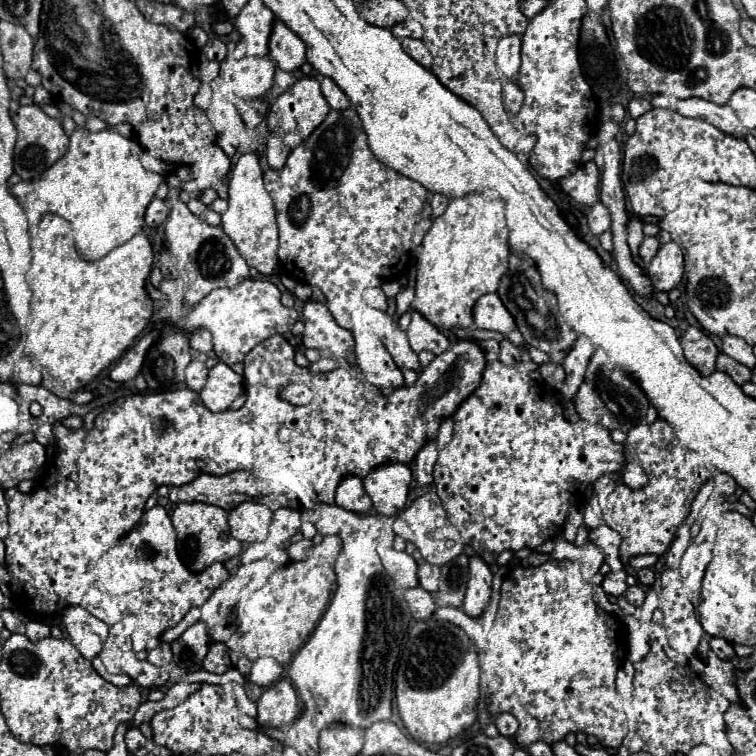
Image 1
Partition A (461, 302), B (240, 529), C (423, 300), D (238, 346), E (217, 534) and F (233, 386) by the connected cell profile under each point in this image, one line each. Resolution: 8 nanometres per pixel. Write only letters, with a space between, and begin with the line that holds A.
A C
B
D
E
F

